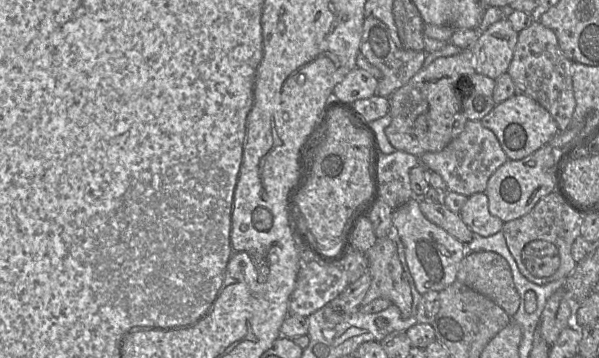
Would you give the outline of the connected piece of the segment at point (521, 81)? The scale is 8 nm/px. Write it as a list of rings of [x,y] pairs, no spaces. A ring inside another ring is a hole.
[[[539,21],[518,32],[513,58],[507,70],[514,82],[515,93],[527,95],[543,106],[554,118],[559,130],[569,126],[576,106],[571,64],[572,61],[560,49],[554,32]]]

